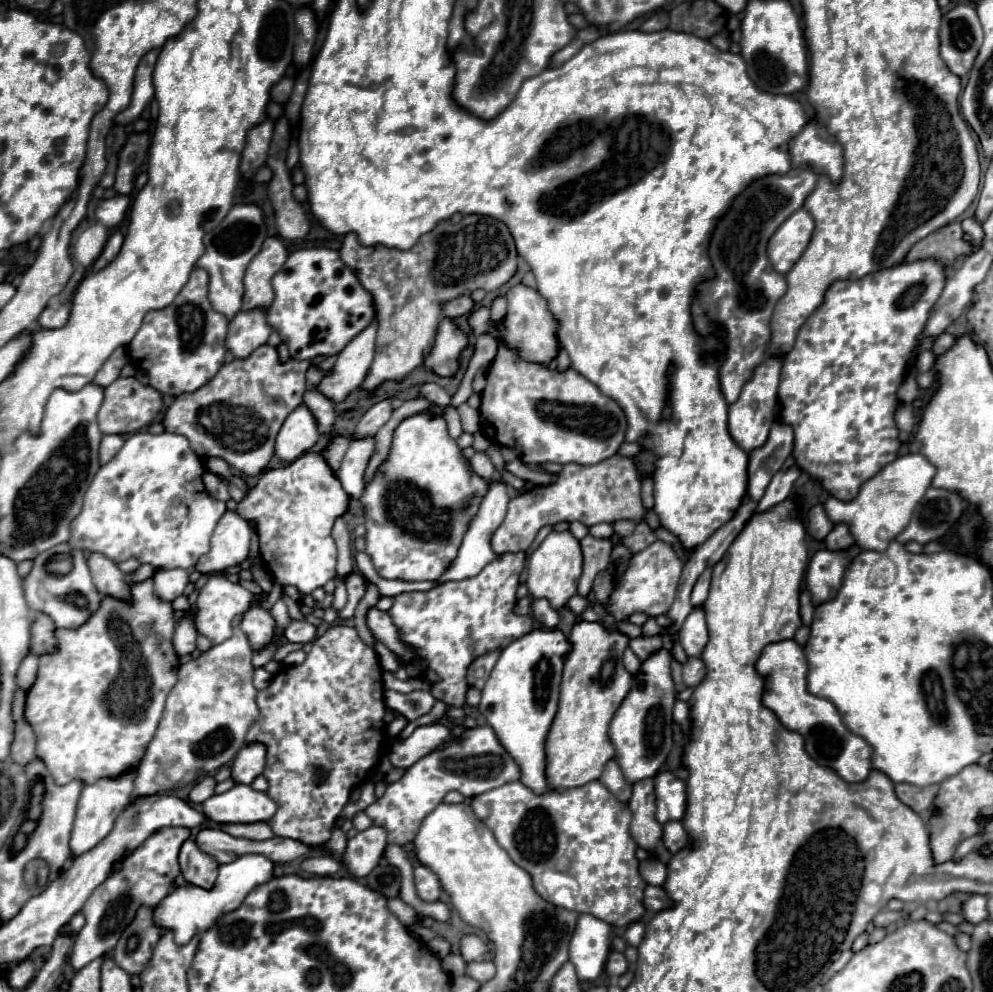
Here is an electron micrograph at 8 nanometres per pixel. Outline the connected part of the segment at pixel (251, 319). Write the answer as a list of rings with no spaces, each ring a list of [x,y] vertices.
[[[253,308],[247,312],[239,312],[229,322],[225,346],[237,358],[245,358],[249,356],[249,352],[263,346],[269,334],[271,334],[271,326],[267,322],[267,312],[263,308]]]

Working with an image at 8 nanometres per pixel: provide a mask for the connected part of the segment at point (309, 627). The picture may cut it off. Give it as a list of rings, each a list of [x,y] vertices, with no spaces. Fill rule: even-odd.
[[[293,620],[285,630],[285,638],[291,644],[305,644],[315,638],[315,630],[317,628],[305,620]]]

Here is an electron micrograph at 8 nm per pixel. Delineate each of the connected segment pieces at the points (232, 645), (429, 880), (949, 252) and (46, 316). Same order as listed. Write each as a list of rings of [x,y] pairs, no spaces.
[[[243,614],[233,620],[233,636],[205,650],[199,658],[185,662],[179,670],[179,680],[167,696],[161,724],[137,768],[131,804],[139,798],[175,790],[197,782],[203,772],[213,774],[229,764],[245,742],[247,730],[259,718],[255,702],[257,688],[253,686],[253,648],[239,628]]]
[[[413,842],[403,844],[403,850],[405,850],[405,854],[409,856],[409,860],[411,860],[411,864],[413,864],[417,896],[419,896],[421,900],[425,900],[425,902],[435,902],[435,900],[439,900],[439,894],[441,894],[439,876],[437,876],[431,868],[427,868],[425,864],[419,862],[417,852],[415,852],[415,844],[413,844]]]
[[[957,222],[945,224],[945,226],[937,228],[935,232],[931,232],[927,238],[913,244],[913,248],[907,252],[905,260],[913,262],[913,260],[921,260],[921,258],[937,258],[943,264],[949,264],[959,254],[969,254],[973,250],[973,246],[969,246],[961,240],[961,234],[963,234],[963,230],[957,230]]]
[[[61,304],[59,308],[45,308],[39,316],[39,326],[41,328],[61,328],[67,324],[69,318],[69,306]]]

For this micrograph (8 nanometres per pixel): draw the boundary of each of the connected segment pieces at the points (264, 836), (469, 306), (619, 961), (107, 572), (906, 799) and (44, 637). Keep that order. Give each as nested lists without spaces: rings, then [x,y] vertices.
[[[255,822],[255,824],[231,824],[231,826],[221,826],[217,824],[221,830],[229,832],[231,836],[237,838],[249,838],[249,840],[269,840],[275,836],[275,832],[271,830],[271,826],[267,822]]]
[[[457,296],[449,302],[445,302],[441,308],[443,308],[443,314],[449,316],[449,318],[455,318],[455,316],[461,316],[461,314],[469,314],[473,310],[473,300],[469,296]]]
[[[611,950],[607,966],[605,966],[605,972],[609,976],[623,976],[627,970],[629,970],[629,962],[627,962],[625,954],[619,952],[619,950]]]
[[[93,552],[93,554],[89,554],[87,564],[89,564],[91,576],[93,576],[93,582],[99,590],[99,594],[103,594],[103,596],[111,594],[121,600],[131,600],[129,598],[129,576],[123,574],[111,558],[107,558],[99,552]]]
[[[895,784],[897,798],[909,808],[913,808],[917,814],[923,814],[931,808],[933,798],[937,796],[937,788],[939,788],[937,784],[927,786],[927,788],[917,788],[913,784]]]
[[[41,612],[35,614],[35,622],[31,626],[31,646],[33,646],[33,654],[43,654],[53,650],[55,640],[53,640],[53,620],[49,620],[49,616],[41,616]]]

